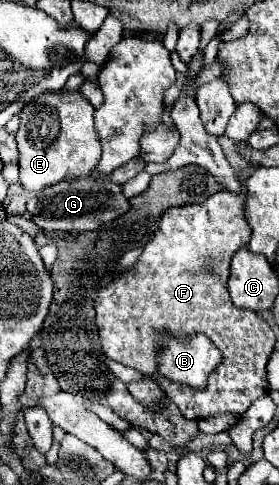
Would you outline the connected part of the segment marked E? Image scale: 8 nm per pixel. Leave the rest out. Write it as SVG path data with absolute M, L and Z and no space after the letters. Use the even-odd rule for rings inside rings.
M79 90L73 92L49 92L29 102L21 112L21 126L17 130L17 150L19 150L19 182L25 190L43 190L67 178L89 176L101 160L101 142L93 126L95 108L83 100Z

